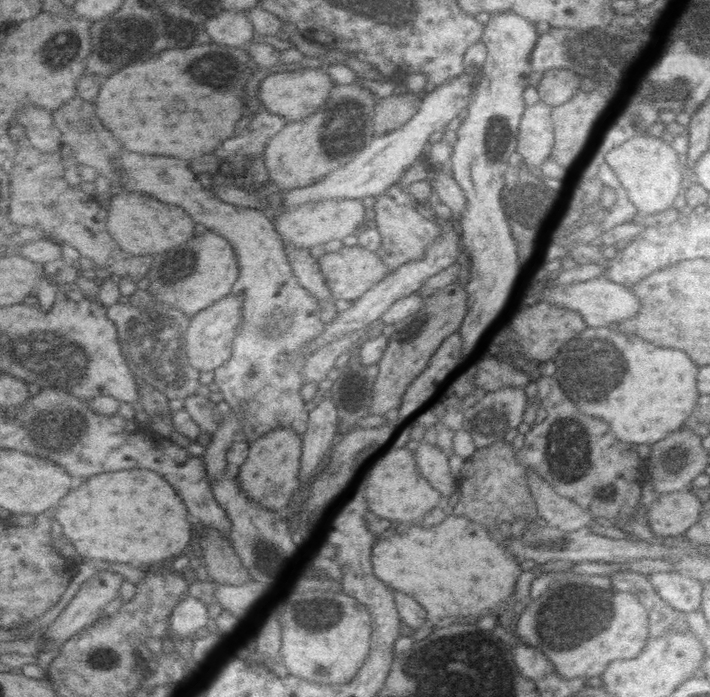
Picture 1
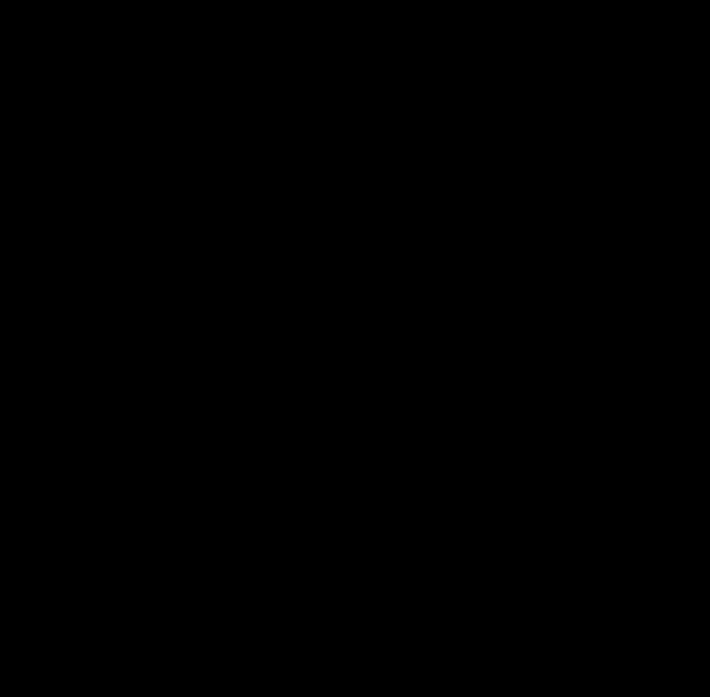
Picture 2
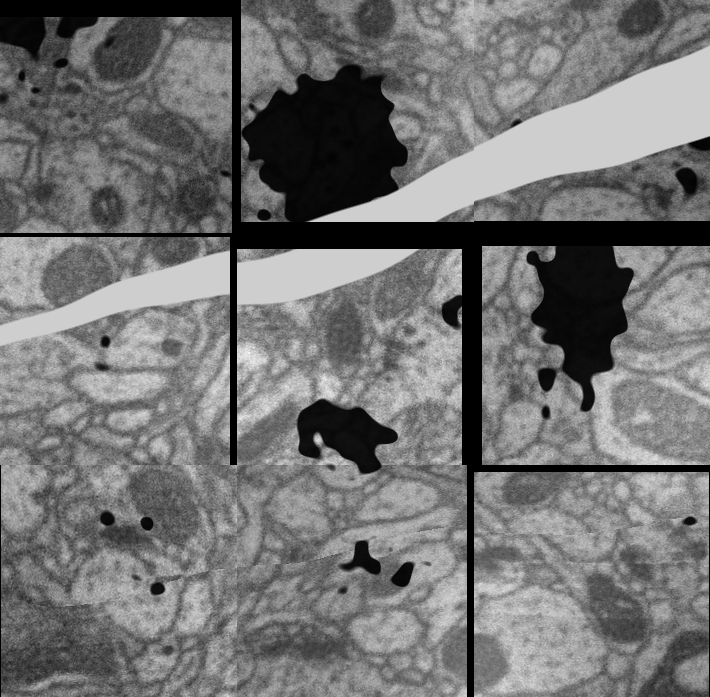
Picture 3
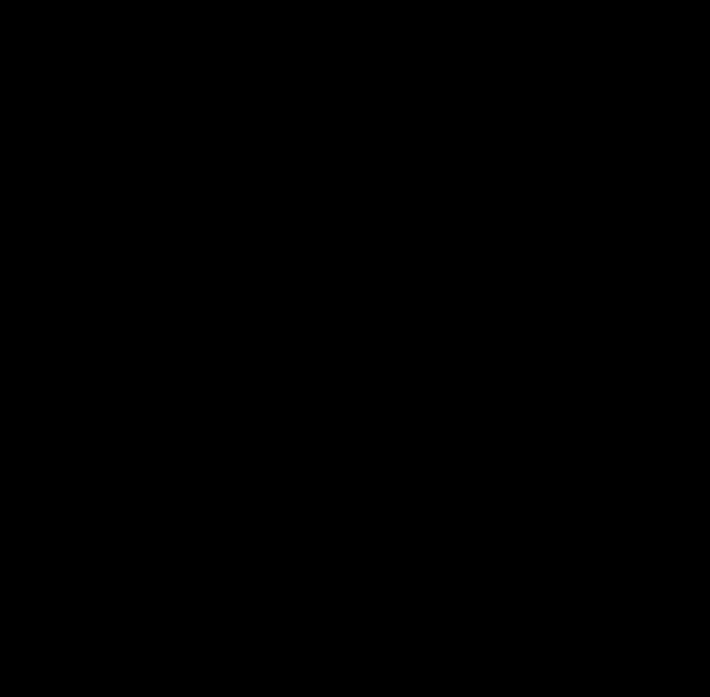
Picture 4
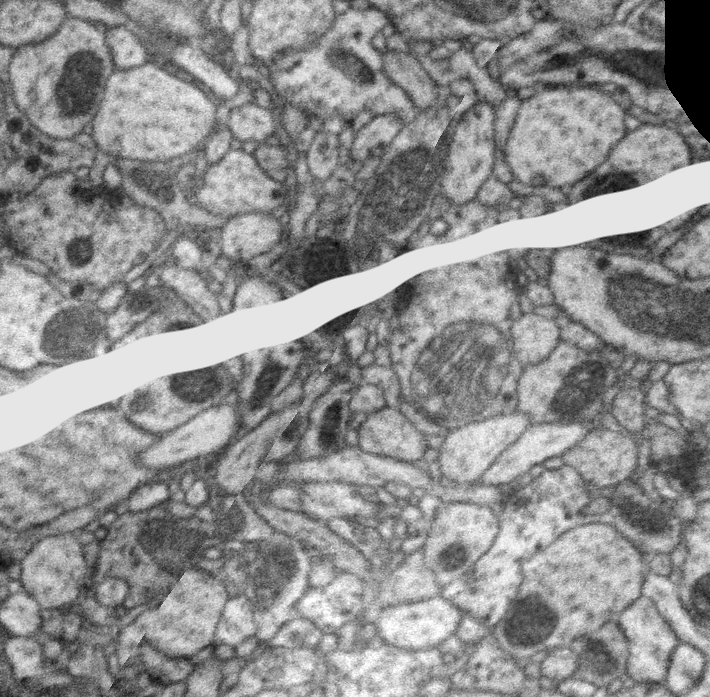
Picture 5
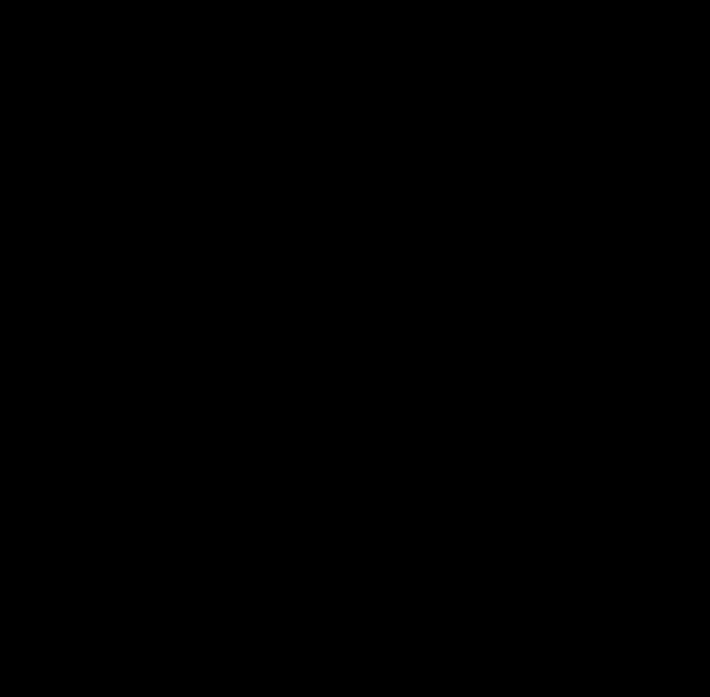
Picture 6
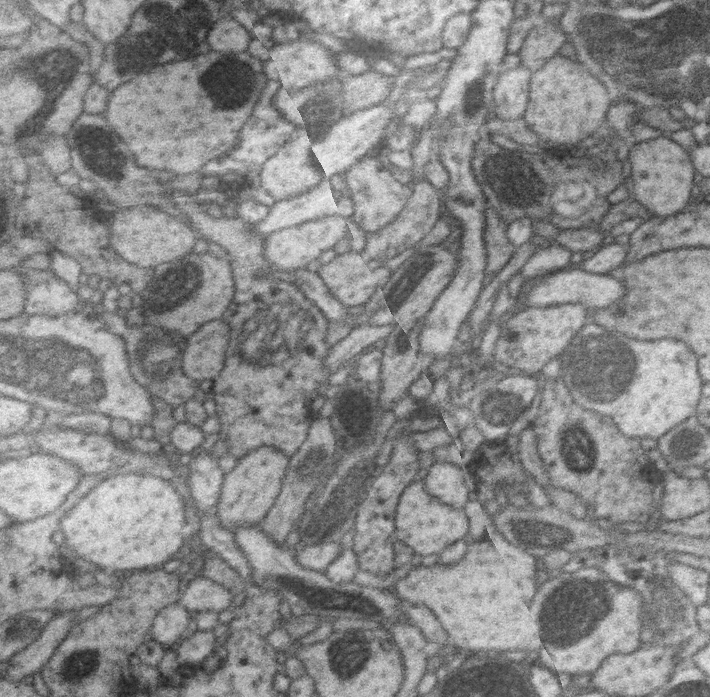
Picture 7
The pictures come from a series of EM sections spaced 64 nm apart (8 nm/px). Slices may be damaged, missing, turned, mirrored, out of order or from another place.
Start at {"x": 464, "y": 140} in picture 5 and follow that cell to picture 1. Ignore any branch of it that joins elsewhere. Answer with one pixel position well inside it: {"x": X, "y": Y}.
{"x": 274, "y": 466}

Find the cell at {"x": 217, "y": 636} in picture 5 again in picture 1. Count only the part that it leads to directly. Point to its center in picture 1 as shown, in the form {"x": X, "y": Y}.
{"x": 537, "y": 138}

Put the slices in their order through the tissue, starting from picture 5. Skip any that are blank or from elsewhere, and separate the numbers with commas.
5, 3, 7, 1

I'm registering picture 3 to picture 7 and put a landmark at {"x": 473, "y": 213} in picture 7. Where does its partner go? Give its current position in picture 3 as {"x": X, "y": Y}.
{"x": 211, "y": 474}

